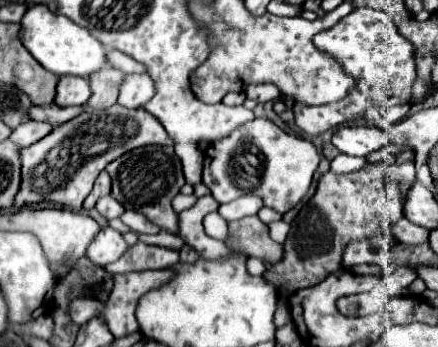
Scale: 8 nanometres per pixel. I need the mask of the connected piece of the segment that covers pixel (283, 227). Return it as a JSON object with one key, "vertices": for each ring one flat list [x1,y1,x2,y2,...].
{"vertices":[[281,220,281,222,271,222,269,224,269,234,273,240,283,244,289,234,289,222]]}

